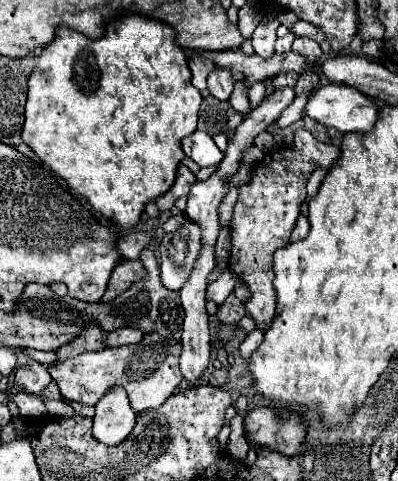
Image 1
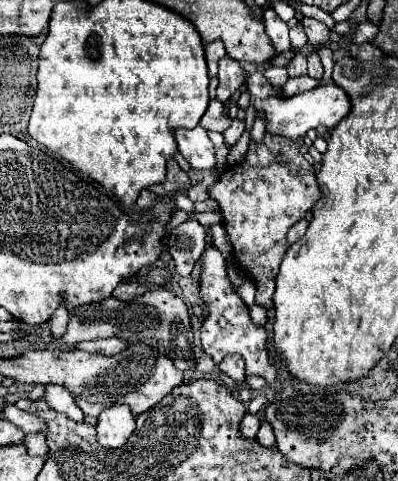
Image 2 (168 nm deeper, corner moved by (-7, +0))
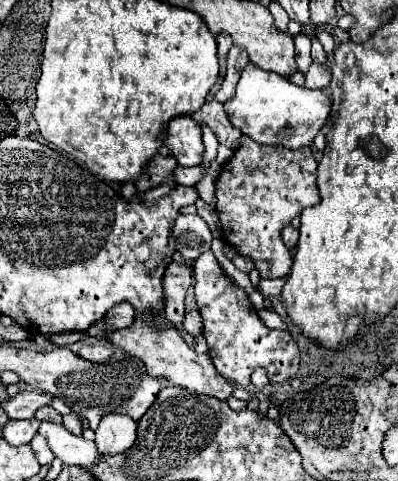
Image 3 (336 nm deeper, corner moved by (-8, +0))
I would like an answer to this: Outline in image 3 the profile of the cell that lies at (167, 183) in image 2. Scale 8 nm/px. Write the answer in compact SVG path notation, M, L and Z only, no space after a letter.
M156 155L156 157L150 161L146 173L136 181L138 193L146 193L146 191L150 191L150 189L162 185L164 181L172 179L172 173L174 173L176 167L178 167L178 163L176 163L174 157Z

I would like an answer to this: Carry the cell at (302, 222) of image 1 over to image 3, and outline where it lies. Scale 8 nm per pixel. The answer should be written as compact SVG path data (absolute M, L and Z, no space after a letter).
M288 225L284 231L282 231L282 241L288 249L294 249L296 247L296 241L298 241L298 229L294 225Z

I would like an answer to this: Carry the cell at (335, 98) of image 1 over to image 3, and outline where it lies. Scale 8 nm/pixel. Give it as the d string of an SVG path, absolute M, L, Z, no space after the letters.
M248 65L236 87L236 95L224 105L230 121L244 135L264 145L284 145L298 149L310 145L332 113L332 99L324 91L312 91L290 83L286 77Z

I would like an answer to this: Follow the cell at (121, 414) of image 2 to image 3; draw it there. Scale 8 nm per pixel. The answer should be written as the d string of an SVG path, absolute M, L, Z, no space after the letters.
M108 413L100 419L96 429L96 447L102 455L116 455L132 447L136 441L136 421L128 415Z

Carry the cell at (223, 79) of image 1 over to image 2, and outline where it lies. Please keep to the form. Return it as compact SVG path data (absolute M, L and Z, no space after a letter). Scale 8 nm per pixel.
M223 55L219 59L219 87L217 87L217 99L221 103L227 103L245 83L245 71L241 63L229 55Z

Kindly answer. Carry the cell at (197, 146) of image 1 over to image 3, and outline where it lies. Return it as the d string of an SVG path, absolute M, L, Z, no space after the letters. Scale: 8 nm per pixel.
M176 117L166 131L164 145L172 151L178 165L194 167L202 163L202 129L192 117Z

